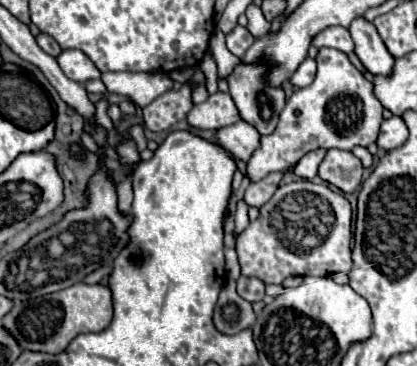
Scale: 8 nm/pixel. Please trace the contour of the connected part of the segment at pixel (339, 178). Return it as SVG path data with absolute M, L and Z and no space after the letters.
M329 150L319 166L319 176L343 192L353 192L361 184L363 166L357 156L345 150Z

